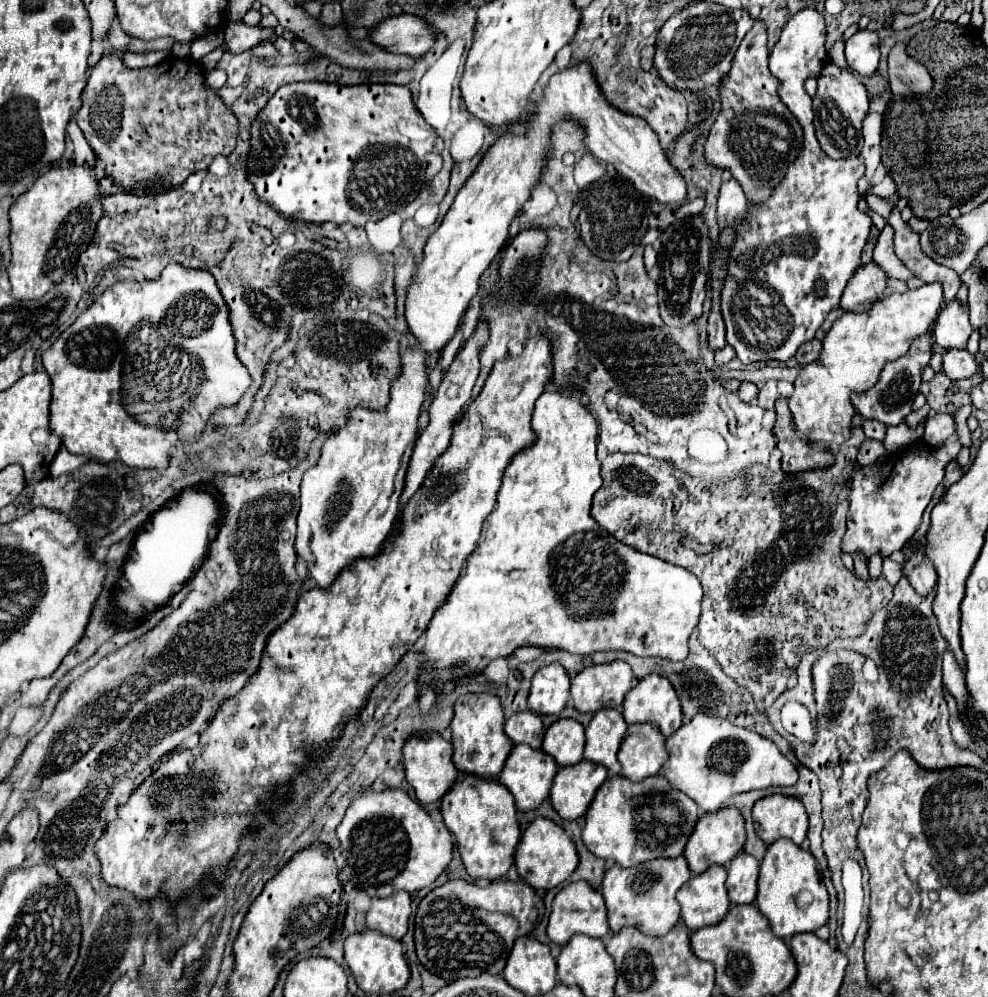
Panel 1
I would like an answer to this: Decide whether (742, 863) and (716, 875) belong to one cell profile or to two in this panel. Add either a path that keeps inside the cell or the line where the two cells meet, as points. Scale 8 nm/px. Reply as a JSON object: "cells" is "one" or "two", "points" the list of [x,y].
{"cells":"two","points":[[727,868],[728,876],[726,881],[726,887],[728,890],[729,900],[731,901],[732,905]]}

